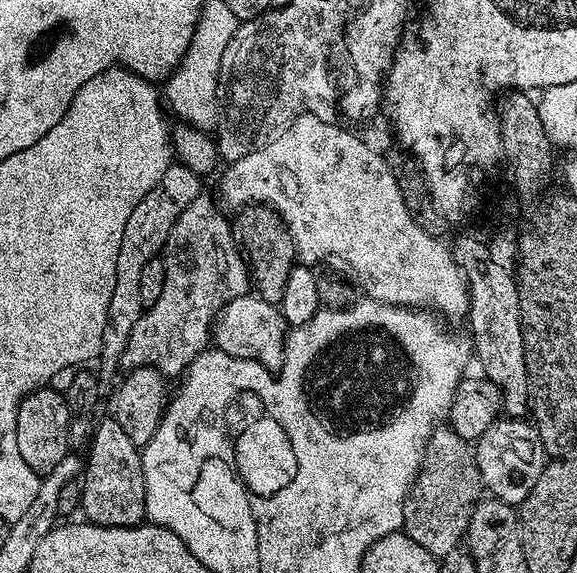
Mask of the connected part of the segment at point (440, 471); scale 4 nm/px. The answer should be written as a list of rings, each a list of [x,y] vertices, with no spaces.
[[[439,426],[427,441],[421,471],[405,499],[404,534],[423,545],[427,553],[438,557],[458,550],[466,538],[470,514],[482,495],[483,484],[474,444],[459,437],[452,427]]]

